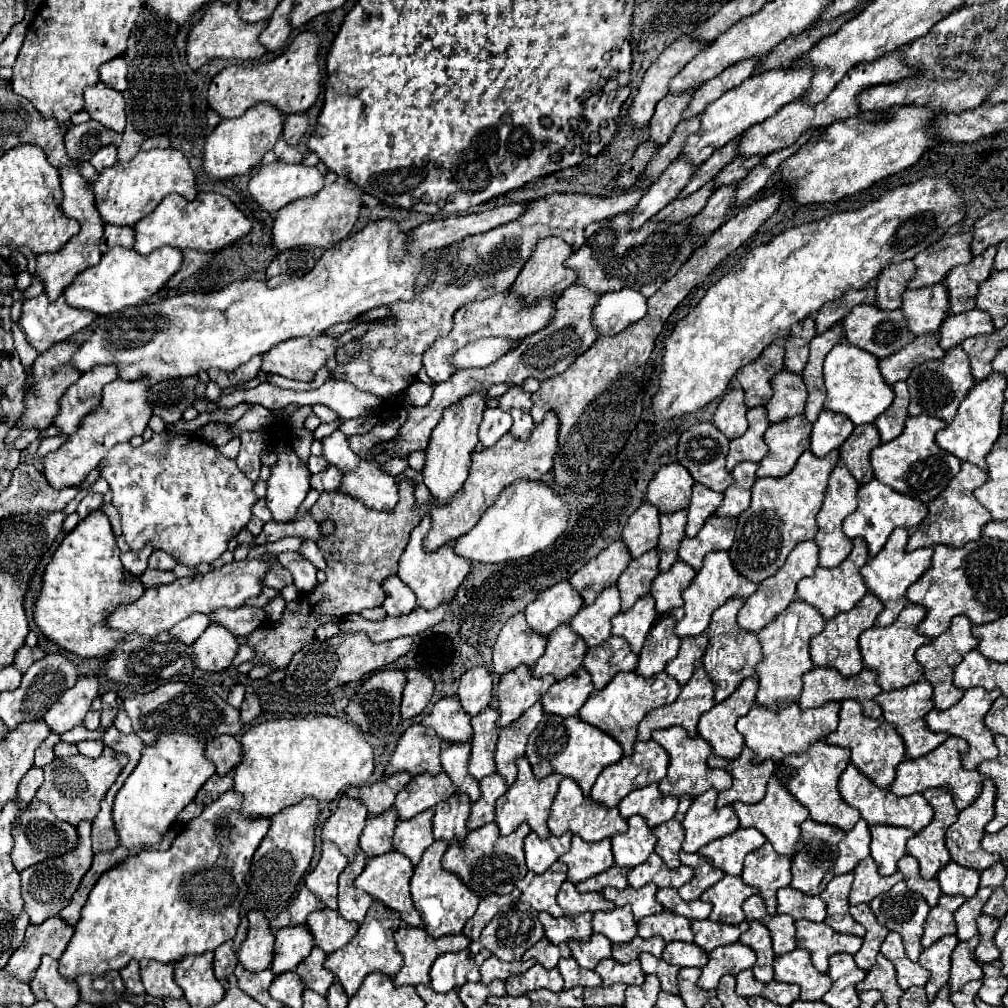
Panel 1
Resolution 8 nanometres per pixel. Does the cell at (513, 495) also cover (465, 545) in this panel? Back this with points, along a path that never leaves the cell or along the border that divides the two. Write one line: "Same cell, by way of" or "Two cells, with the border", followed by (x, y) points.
Same cell, by way of (494, 524)

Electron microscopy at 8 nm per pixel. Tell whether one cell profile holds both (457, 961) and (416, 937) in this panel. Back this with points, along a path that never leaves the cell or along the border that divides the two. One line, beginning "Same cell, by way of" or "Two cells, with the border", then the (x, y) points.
Two cells, with the border (429, 985), (429, 973), (432, 964), (436, 961), (436, 958), (438, 958), (438, 956), (441, 956), (446, 952), (460, 952), (460, 950), (469, 949)

